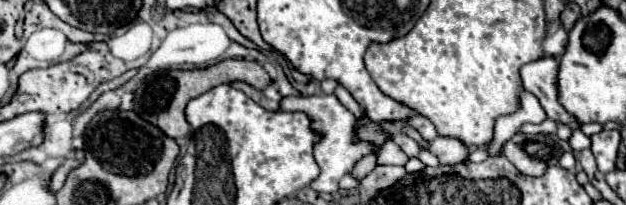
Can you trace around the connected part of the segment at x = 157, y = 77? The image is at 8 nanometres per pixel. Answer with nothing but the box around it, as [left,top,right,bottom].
[136,59,270,139]

